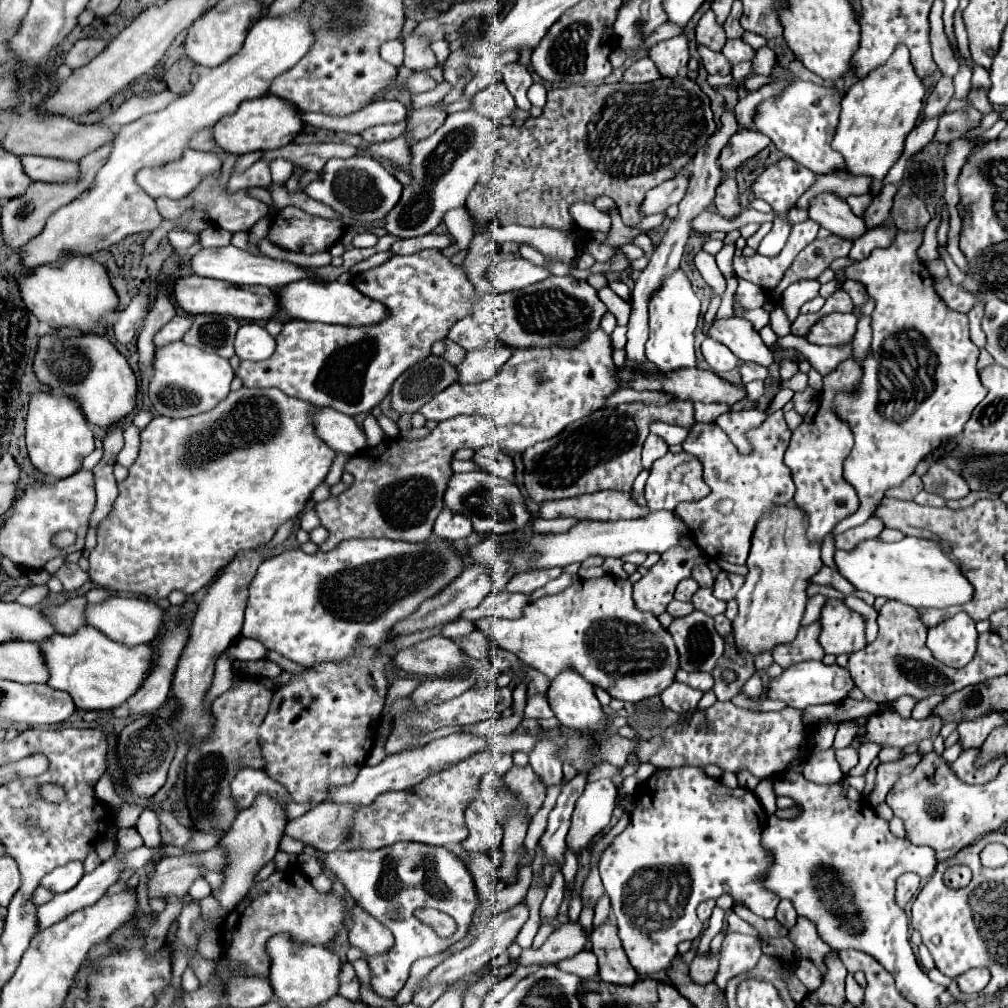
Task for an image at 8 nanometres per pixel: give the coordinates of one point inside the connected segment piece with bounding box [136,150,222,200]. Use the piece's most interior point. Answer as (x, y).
(177, 179)

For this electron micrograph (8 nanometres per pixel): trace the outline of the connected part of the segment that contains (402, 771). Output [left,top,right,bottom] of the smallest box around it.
[328,734,542,804]

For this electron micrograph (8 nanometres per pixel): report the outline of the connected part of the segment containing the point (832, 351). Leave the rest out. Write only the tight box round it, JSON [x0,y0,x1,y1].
[776,334,852,376]

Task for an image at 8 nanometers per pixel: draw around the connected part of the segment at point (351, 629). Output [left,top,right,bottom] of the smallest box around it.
[242,538,464,666]

